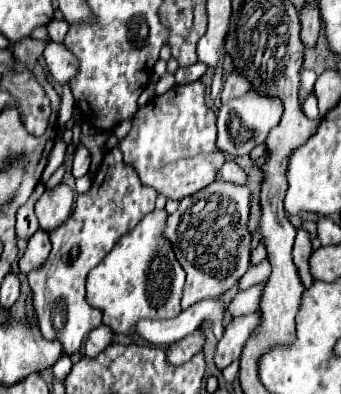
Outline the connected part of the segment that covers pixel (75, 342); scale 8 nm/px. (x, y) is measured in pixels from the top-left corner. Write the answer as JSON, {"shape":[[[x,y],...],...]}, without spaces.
{"shape":[[[109,150],[95,174],[93,186],[85,194],[79,194],[69,220],[51,232],[55,260],[29,272],[33,306],[43,338],[59,340],[67,354],[83,348],[89,332],[101,324],[101,310],[89,306],[85,300],[85,278],[89,270],[111,252],[123,234],[133,230],[145,214],[155,210],[155,200],[157,192],[139,182],[135,168],[123,164],[121,150]]]}

